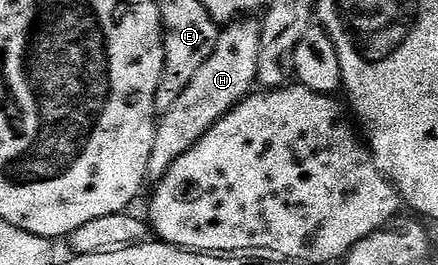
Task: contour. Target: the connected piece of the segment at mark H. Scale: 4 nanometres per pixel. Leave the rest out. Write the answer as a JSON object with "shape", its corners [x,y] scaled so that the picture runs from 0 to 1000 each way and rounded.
{"shape":[[[553,68],[516,91],[502,109],[491,189],[445,294],[436,294],[436,325],[418,340],[390,415],[365,426],[354,491],[354,551],[345,551],[345,611],[338,675],[356,687],[370,679],[388,626],[404,608],[500,445],[509,445],[550,377],[580,343],[591,264],[591,158],[596,155],[596,75]]]}

